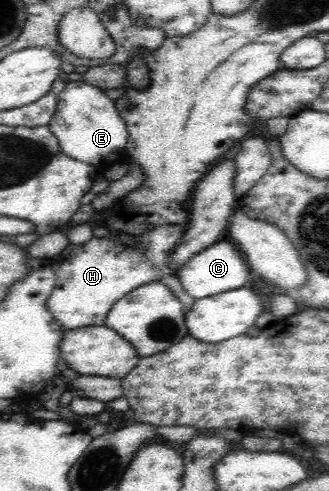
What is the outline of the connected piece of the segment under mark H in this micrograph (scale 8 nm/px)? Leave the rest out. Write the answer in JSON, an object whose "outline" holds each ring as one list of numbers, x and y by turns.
{"outline":[[187,223,156,225,141,237,135,237,138,247,124,245,116,238,92,237,84,244,68,243,60,254,49,257,56,275,52,295,47,308,63,330,79,329,83,326,104,326,112,305,138,287,161,282,162,276,175,276,170,269,170,254]]}

